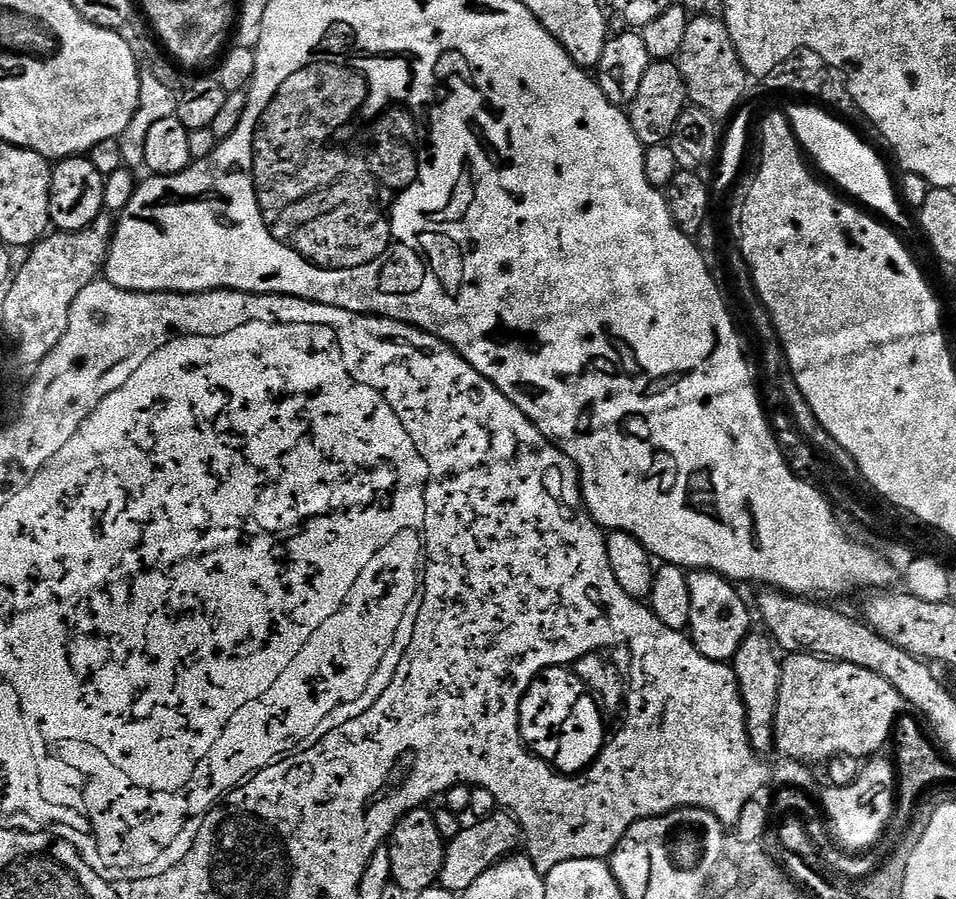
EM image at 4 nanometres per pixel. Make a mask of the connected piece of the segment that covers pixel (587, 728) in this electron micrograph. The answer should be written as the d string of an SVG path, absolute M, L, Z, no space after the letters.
M586 690L580 695L574 708L568 712L564 722L558 726L556 738L552 738L540 754L526 754L528 760L544 764L544 768L548 768L548 772L552 772L556 780L584 780L584 776L590 775L593 764L600 757L600 751L608 744L610 729L627 722L631 713L632 700L629 696L625 695L623 704L619 704L617 708L607 708L601 700L597 700Z

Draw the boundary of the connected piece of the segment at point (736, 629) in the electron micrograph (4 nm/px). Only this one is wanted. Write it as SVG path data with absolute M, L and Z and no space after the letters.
M698 568L688 572L688 581L690 622L686 629L687 635L698 650L698 654L719 664L728 664L738 654L742 642L750 634L744 629L744 615L750 611L750 604L740 597L741 589L733 581L716 572Z

